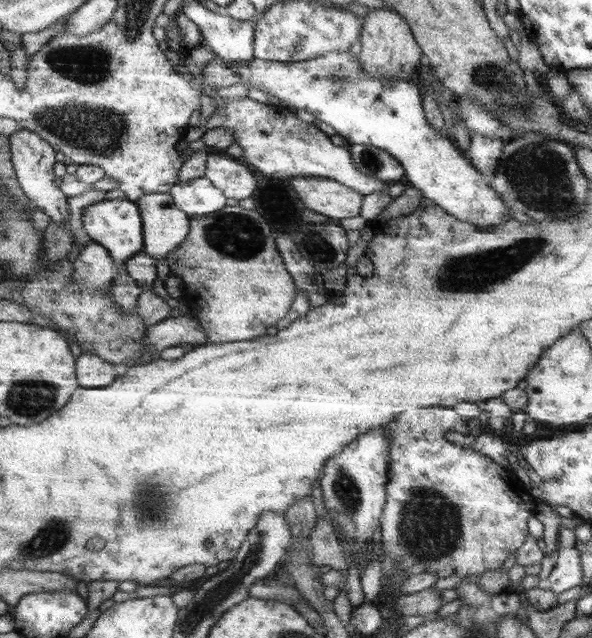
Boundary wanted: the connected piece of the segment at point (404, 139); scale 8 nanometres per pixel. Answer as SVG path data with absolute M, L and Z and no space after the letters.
M360 45L350 47L346 52L330 52L326 56L310 59L306 62L288 62L282 64L276 61L254 59L244 65L231 67L241 77L248 89L258 88L281 101L282 106L292 106L296 110L306 110L316 119L330 125L335 133L358 145L369 145L384 149L396 157L405 169L407 180L413 187L419 189L422 195L436 205L443 207L450 215L458 219L473 223L479 229L492 229L510 221L512 208L500 194L484 179L478 168L466 157L453 138L442 135L432 127L424 108L420 87L411 80L399 77L374 77L364 72L364 65L360 64Z

